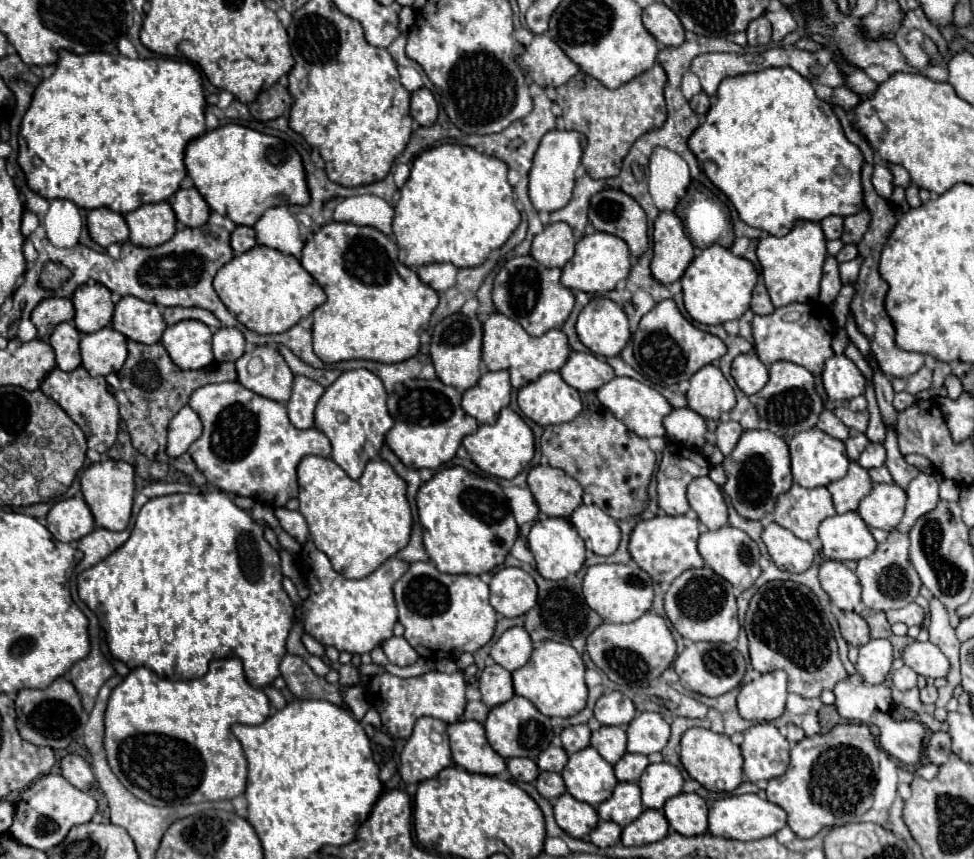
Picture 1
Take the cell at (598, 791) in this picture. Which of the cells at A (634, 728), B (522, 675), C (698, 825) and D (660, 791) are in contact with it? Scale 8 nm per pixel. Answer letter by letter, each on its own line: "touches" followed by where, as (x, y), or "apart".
A: apart
B: apart
C: apart
D: apart

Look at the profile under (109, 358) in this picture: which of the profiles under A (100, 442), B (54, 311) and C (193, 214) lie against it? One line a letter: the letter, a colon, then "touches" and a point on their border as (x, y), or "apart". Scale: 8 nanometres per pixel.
A: touches (89, 373)
B: apart
C: apart

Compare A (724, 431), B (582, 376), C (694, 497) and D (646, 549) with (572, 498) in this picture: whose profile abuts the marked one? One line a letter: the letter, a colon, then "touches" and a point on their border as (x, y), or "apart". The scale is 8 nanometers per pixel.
A: apart
B: apart
C: apart
D: apart

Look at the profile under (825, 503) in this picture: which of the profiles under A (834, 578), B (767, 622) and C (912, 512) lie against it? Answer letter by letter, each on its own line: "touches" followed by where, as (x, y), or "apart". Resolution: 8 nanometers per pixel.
A: apart
B: apart
C: apart

